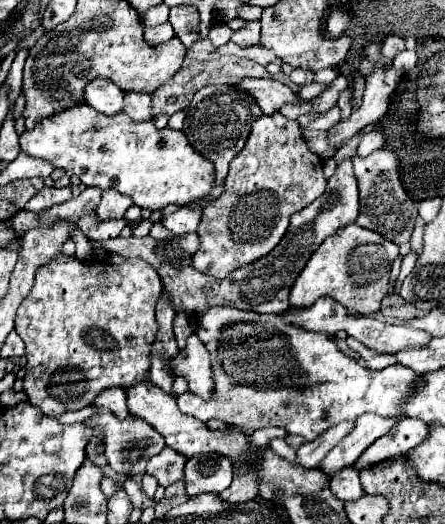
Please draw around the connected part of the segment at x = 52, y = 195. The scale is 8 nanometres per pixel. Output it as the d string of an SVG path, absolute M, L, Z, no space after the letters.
M43 187L41 191L37 191L29 203L25 205L27 211L33 211L33 213L39 213L39 211L45 211L57 203L63 203L71 197L71 189L69 187Z

